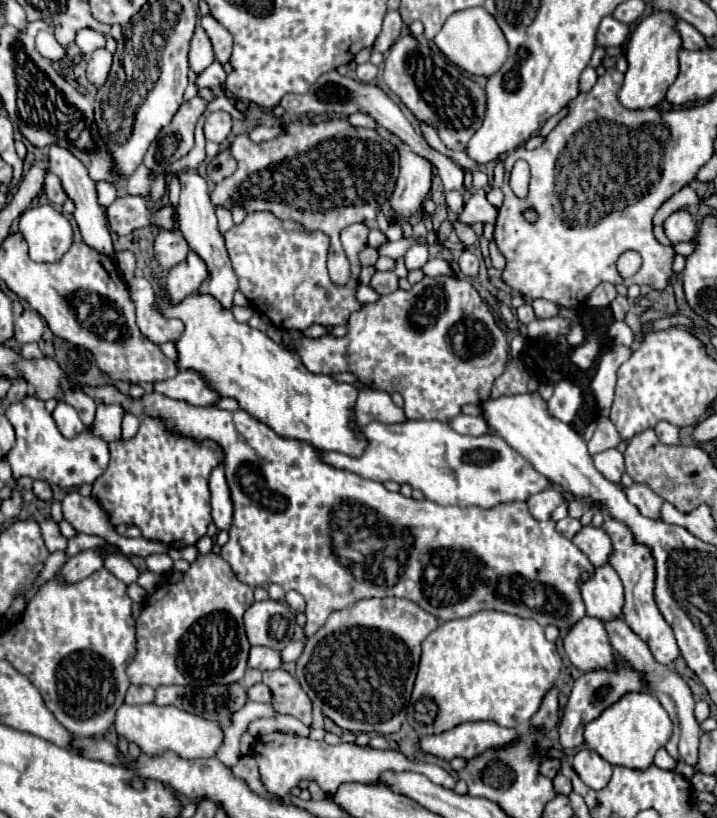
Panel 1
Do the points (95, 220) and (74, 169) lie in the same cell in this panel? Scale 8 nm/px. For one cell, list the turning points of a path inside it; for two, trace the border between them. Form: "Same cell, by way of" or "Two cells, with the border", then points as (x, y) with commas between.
Same cell, by way of (81, 195)

